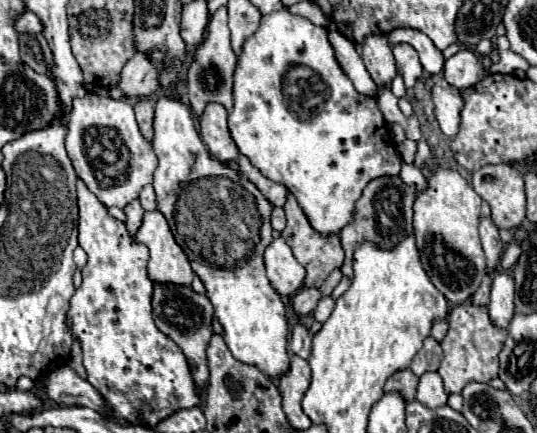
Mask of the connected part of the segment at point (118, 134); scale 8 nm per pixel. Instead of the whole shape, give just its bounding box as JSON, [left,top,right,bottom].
[65,92,157,208]

